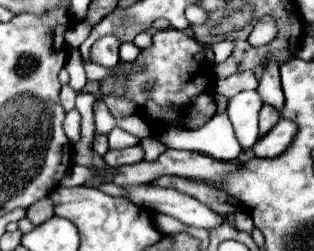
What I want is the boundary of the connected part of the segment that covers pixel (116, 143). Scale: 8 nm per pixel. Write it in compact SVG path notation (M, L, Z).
M114 128L110 134L108 134L108 142L110 142L110 150L120 150L124 146L134 146L140 142L140 138L128 134L126 130L122 128Z

